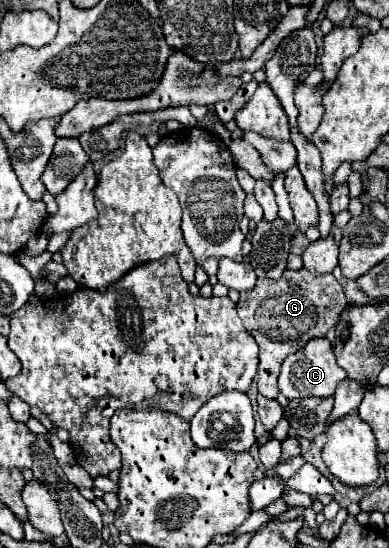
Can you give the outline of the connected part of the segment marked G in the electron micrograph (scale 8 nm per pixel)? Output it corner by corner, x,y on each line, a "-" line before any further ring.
306,268
286,270
280,280
258,278
252,290
240,294
240,300
236,304
238,316
260,346
260,368
256,386
262,396
278,396
276,378
284,358
302,348
306,340
324,338
326,332
336,326
338,316
346,306
348,300
344,296
344,288
332,274
314,276

